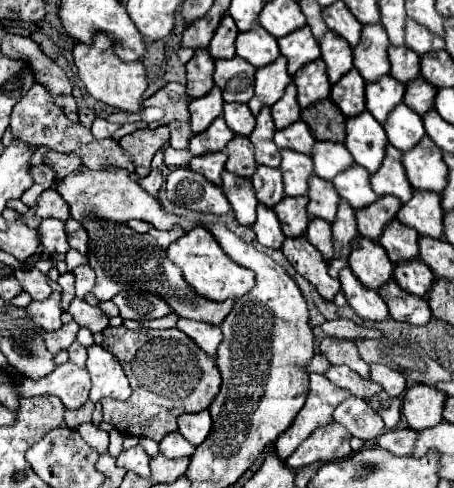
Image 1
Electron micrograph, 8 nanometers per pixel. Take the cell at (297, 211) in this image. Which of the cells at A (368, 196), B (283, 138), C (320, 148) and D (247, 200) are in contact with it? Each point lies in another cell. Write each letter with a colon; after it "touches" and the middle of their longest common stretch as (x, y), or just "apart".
A: apart
B: apart
C: apart
D: apart

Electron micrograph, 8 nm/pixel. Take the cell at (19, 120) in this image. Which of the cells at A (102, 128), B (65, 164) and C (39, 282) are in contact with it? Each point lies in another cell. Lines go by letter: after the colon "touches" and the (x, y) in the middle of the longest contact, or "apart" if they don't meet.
A: touches (98, 137)
B: touches (70, 153)
C: apart

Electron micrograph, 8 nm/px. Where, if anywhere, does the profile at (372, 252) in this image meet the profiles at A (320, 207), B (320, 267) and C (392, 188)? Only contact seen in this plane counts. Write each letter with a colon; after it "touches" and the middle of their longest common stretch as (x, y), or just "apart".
A: apart
B: apart
C: apart

